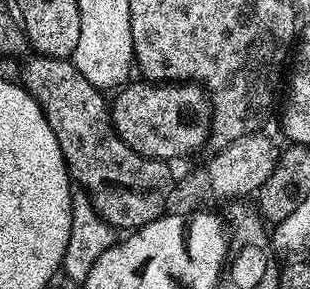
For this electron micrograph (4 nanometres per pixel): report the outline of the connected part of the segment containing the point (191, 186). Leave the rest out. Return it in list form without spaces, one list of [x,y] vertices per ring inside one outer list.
[[[259,131],[236,139],[231,145],[225,145],[217,150],[214,158],[206,165],[206,170],[198,169],[182,186],[177,186],[176,196],[172,205],[178,211],[190,211],[195,208],[194,201],[198,201],[206,193],[206,185],[218,197],[230,197],[229,199],[246,199],[257,194],[261,185],[266,182],[268,175],[276,167],[280,156],[279,146],[274,146],[270,137],[265,137],[265,132]]]

